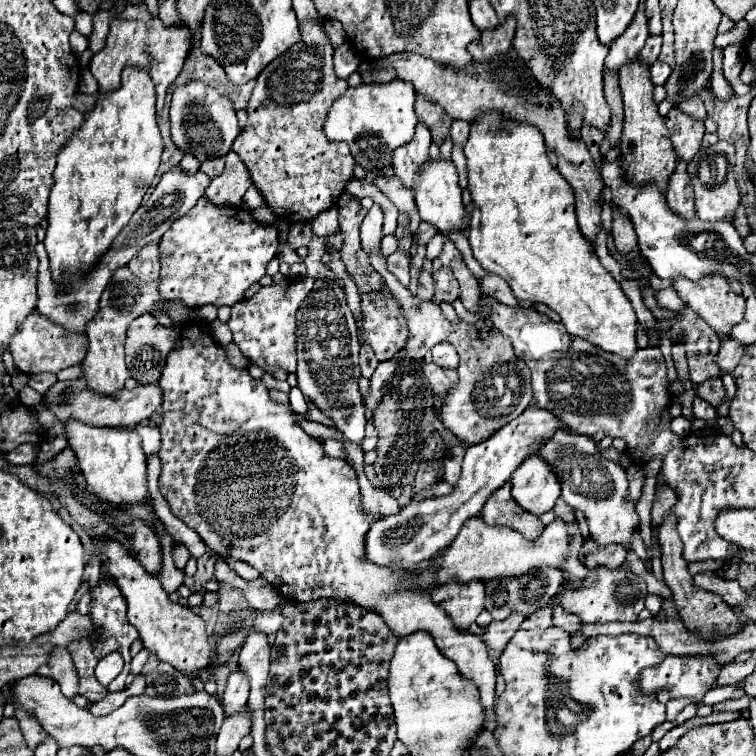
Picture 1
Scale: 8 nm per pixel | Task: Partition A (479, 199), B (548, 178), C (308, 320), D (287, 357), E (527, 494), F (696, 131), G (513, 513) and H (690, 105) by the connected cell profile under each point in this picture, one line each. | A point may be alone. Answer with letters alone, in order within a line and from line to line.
A B
C
D
E
F
G
H

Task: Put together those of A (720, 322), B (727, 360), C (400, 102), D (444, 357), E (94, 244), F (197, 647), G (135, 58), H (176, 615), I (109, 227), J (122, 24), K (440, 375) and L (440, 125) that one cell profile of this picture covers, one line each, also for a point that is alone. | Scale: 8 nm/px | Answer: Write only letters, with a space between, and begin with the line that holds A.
A
B
C
D
E I
F H
G J
K
L

